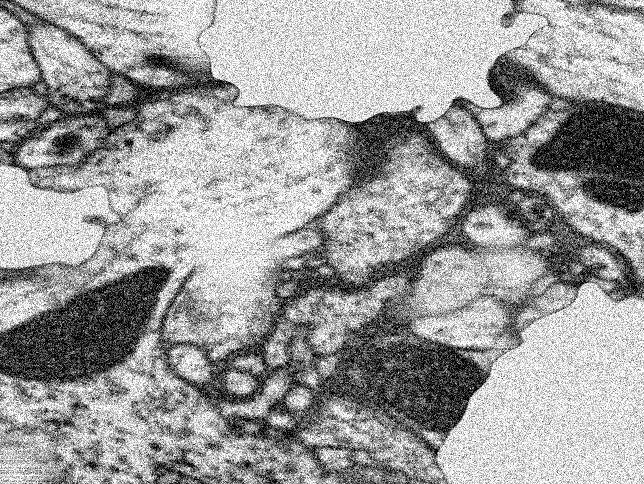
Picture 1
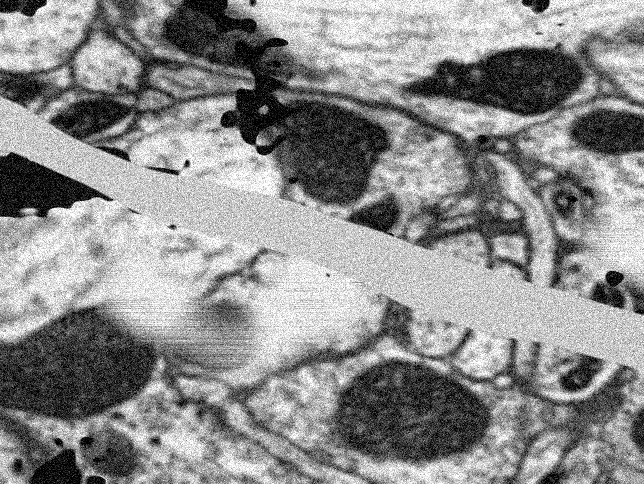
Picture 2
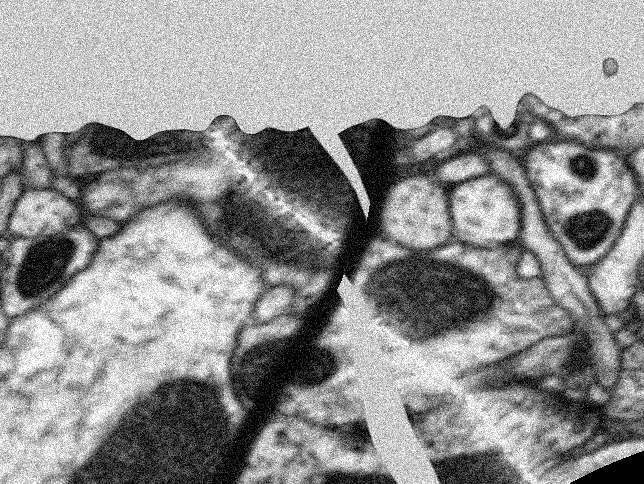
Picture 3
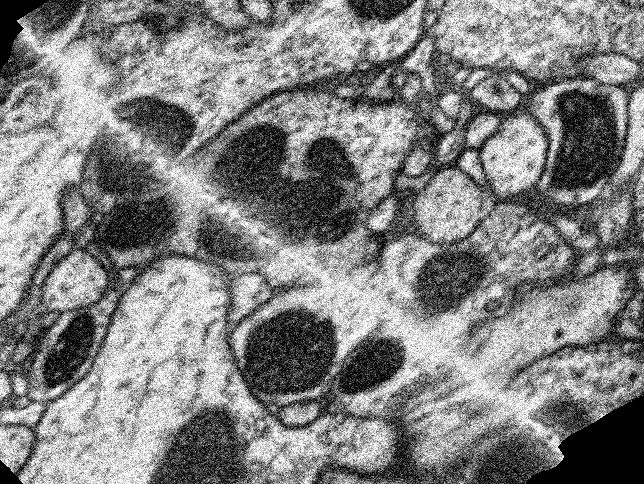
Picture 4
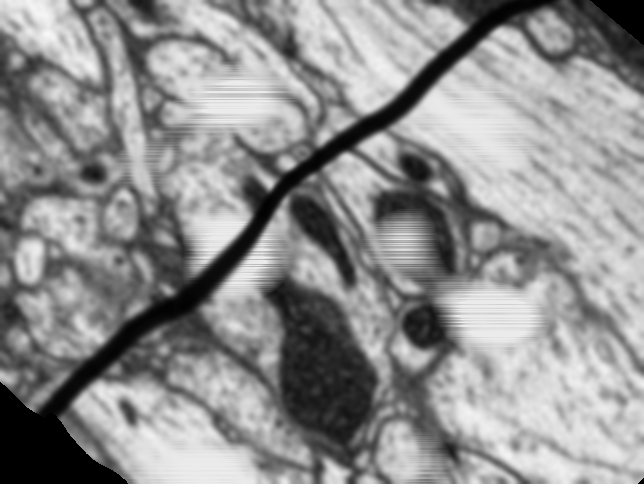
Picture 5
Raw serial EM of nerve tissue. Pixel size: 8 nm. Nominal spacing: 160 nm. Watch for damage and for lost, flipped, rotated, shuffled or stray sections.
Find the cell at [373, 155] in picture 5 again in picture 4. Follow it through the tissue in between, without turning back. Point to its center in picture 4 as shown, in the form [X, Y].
[422, 308]

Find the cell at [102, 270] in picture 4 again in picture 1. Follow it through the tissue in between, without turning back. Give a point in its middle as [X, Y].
[79, 85]

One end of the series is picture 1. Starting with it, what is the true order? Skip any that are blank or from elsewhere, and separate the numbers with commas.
1, 2, 3, 4, 5

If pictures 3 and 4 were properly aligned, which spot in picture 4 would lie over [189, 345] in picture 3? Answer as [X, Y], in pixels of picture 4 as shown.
[202, 358]

